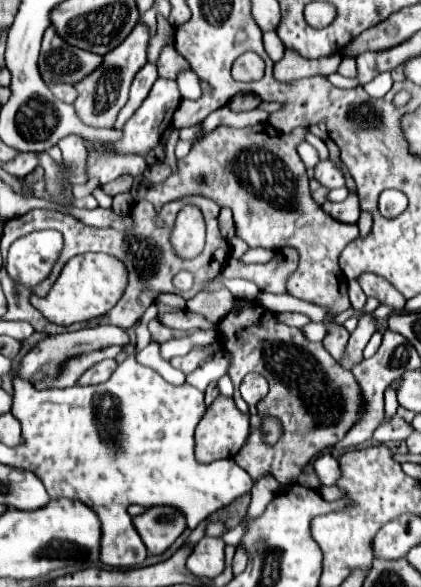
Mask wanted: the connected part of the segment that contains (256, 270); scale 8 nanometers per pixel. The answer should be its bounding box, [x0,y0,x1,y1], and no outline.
[223,247,299,293]

